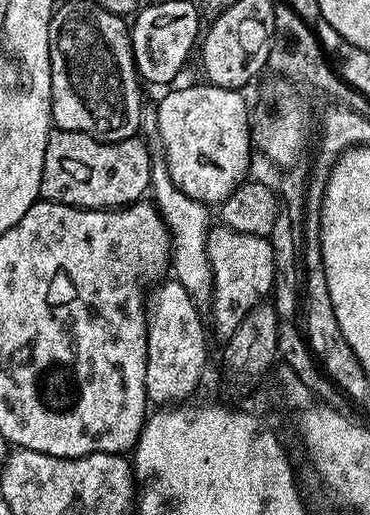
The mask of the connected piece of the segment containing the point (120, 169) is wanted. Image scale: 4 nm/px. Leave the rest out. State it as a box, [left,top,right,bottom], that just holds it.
[41,132,154,208]

